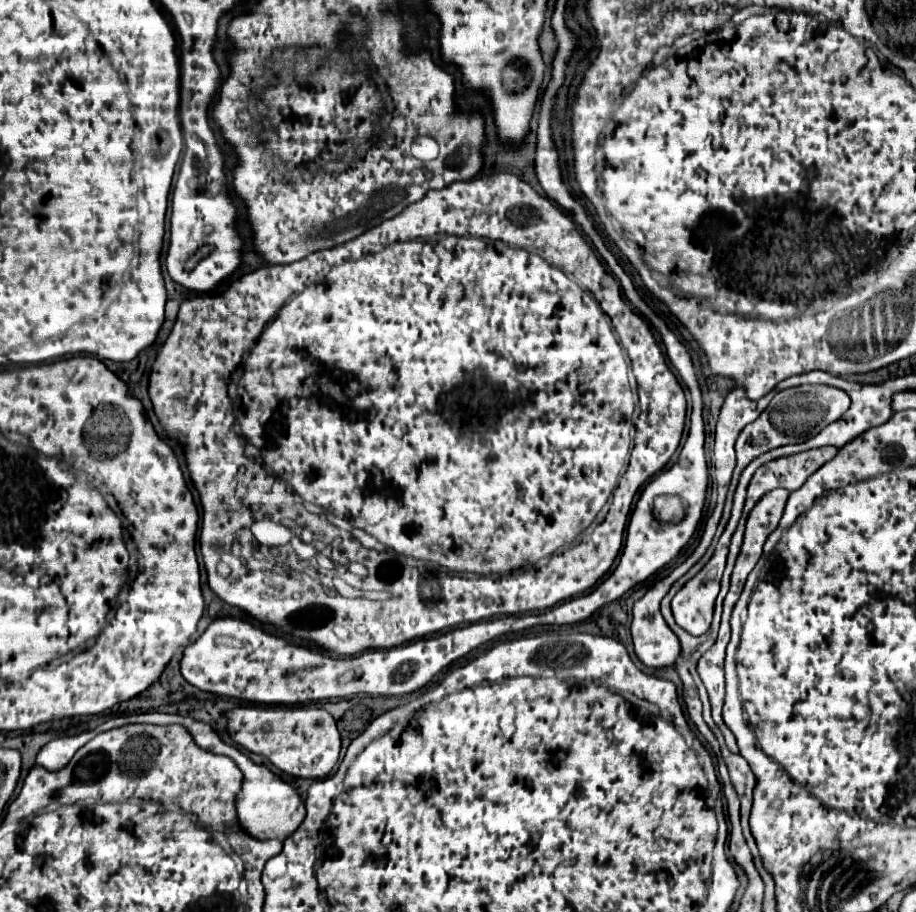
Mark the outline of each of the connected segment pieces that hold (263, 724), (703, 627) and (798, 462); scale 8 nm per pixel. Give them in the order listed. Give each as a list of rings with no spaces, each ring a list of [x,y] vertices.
[[[240,706],[228,712],[228,719],[227,732],[238,746],[253,753],[262,752],[260,756],[268,758],[286,774],[298,778],[324,778],[338,762],[341,735],[335,719],[322,708]]]
[[[728,522],[724,534],[720,536],[718,540],[718,546],[716,546],[716,552],[714,556],[710,558],[710,562],[694,576],[690,578],[682,590],[678,590],[678,594],[672,598],[672,614],[674,614],[674,620],[680,628],[684,628],[686,632],[690,632],[692,636],[702,636],[708,632],[710,624],[712,624],[712,612],[714,612],[714,602],[716,602],[716,596],[720,592],[720,578],[722,578],[722,572],[724,572],[724,566],[726,566],[726,556],[728,556],[728,544],[730,544],[730,538],[732,538],[734,530],[732,530],[732,522]]]
[[[834,446],[814,448],[808,452],[794,454],[794,456],[778,458],[778,460],[772,460],[760,466],[748,486],[748,498],[746,498],[744,512],[748,514],[754,508],[754,504],[770,490],[776,490],[776,488],[786,488],[790,492],[798,490],[822,464],[832,460],[836,452],[838,448]]]

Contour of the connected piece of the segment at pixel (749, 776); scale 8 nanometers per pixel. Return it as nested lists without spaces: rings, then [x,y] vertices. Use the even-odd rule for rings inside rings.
[[[716,732],[718,738],[720,738],[720,746],[722,746],[722,756],[726,760],[726,766],[728,766],[728,772],[730,772],[730,778],[732,778],[732,784],[740,796],[740,802],[742,802],[742,810],[740,810],[740,816],[742,816],[742,830],[744,830],[744,838],[748,842],[748,848],[754,856],[754,862],[758,860],[758,848],[756,848],[756,842],[750,834],[750,828],[748,828],[748,816],[750,816],[750,806],[752,806],[752,790],[754,790],[754,784],[756,784],[756,778],[748,766],[748,762],[740,756],[740,754],[732,754],[726,746],[724,746],[724,738],[720,736],[720,732]]]

